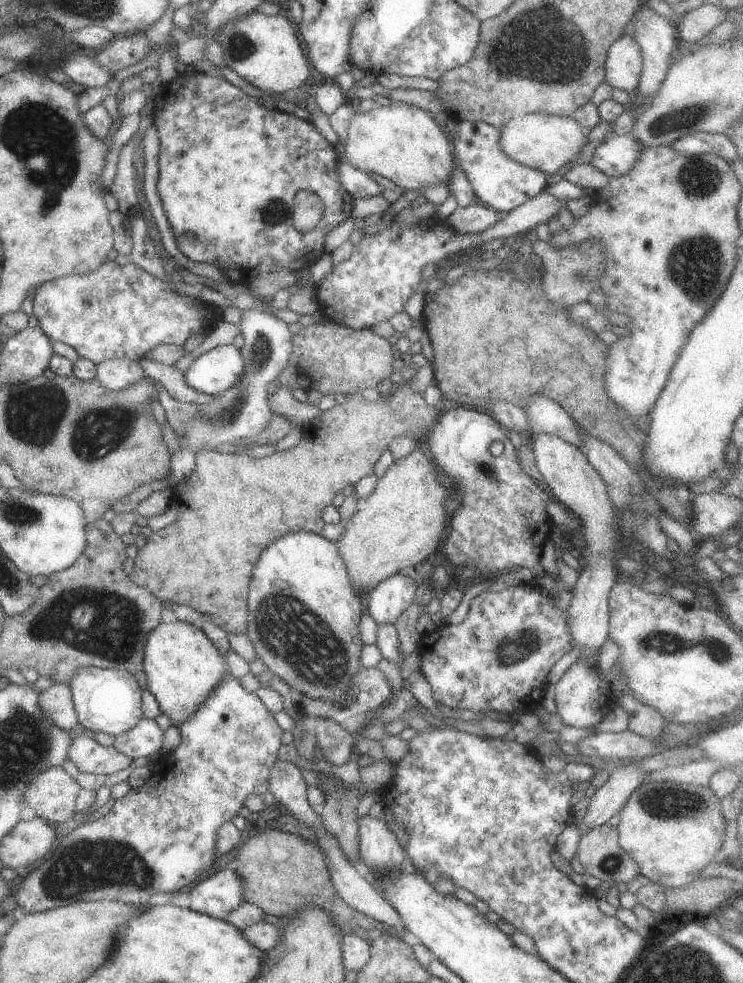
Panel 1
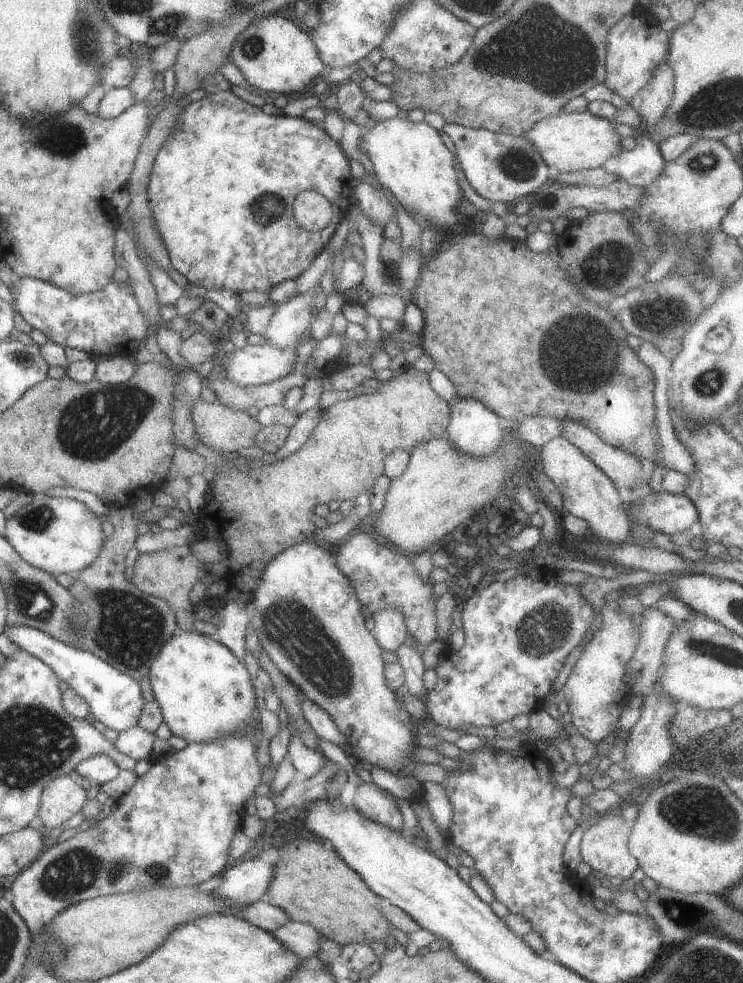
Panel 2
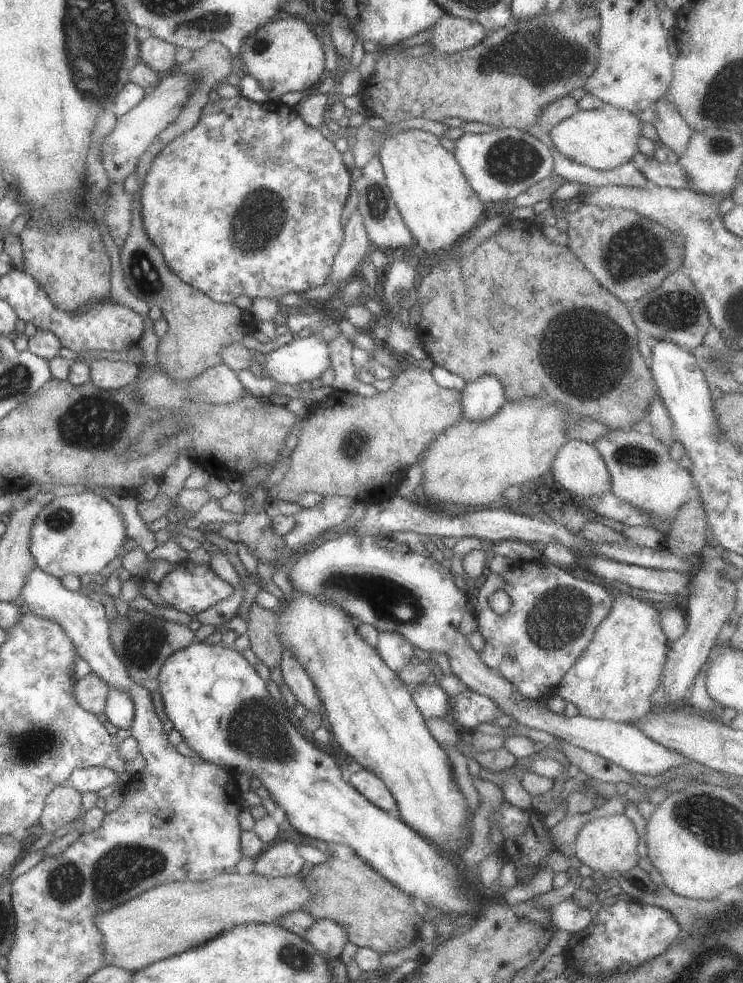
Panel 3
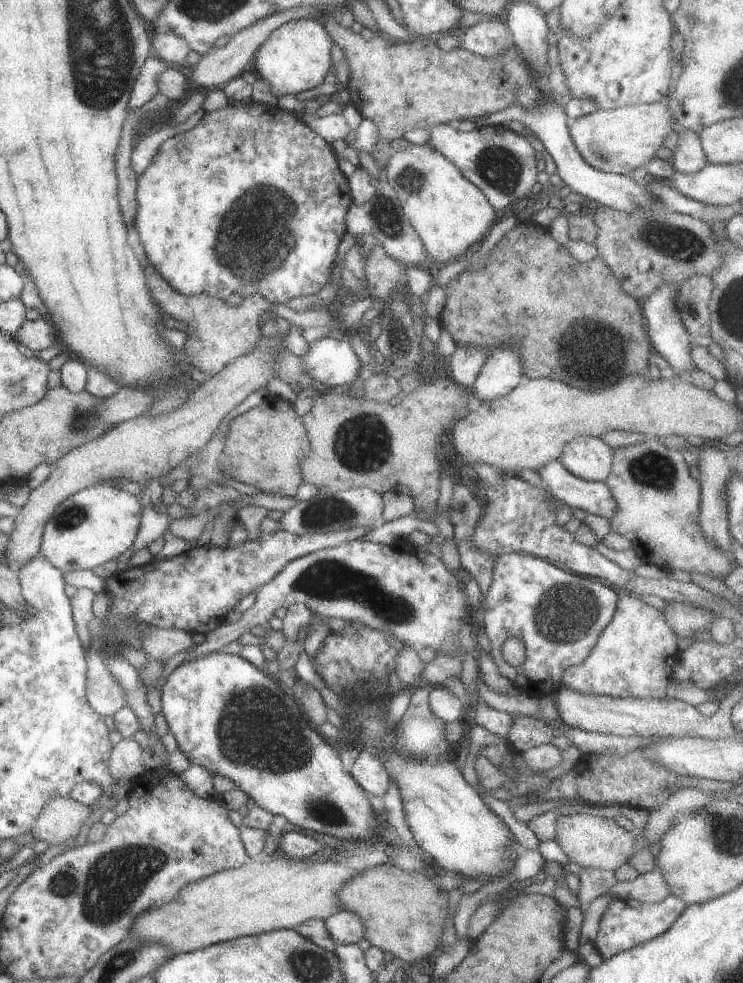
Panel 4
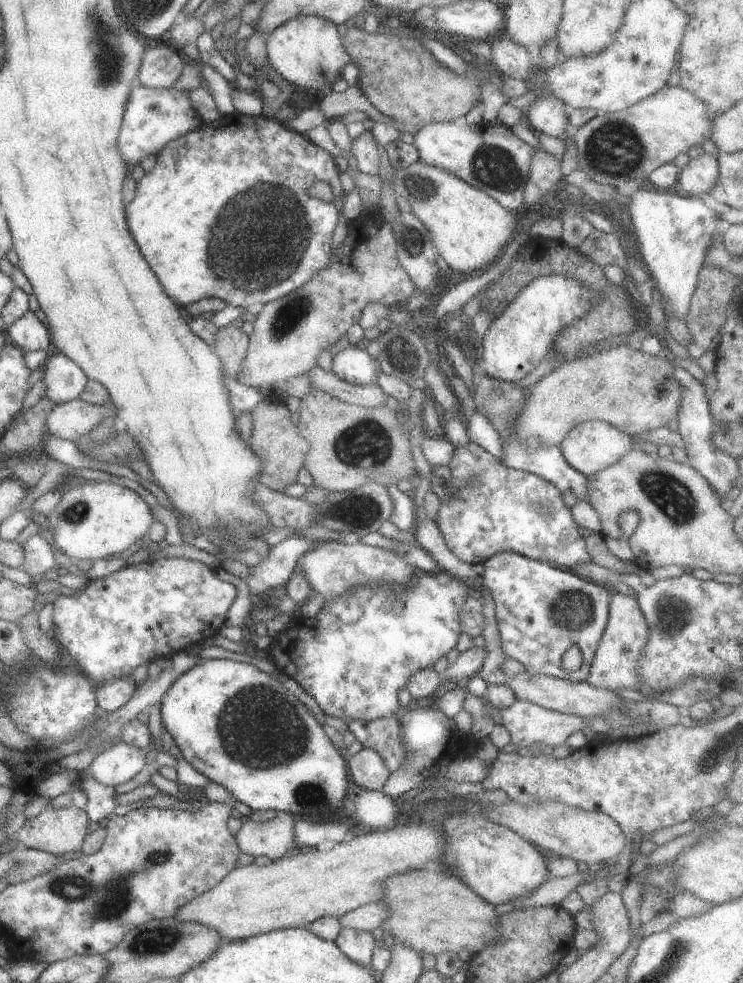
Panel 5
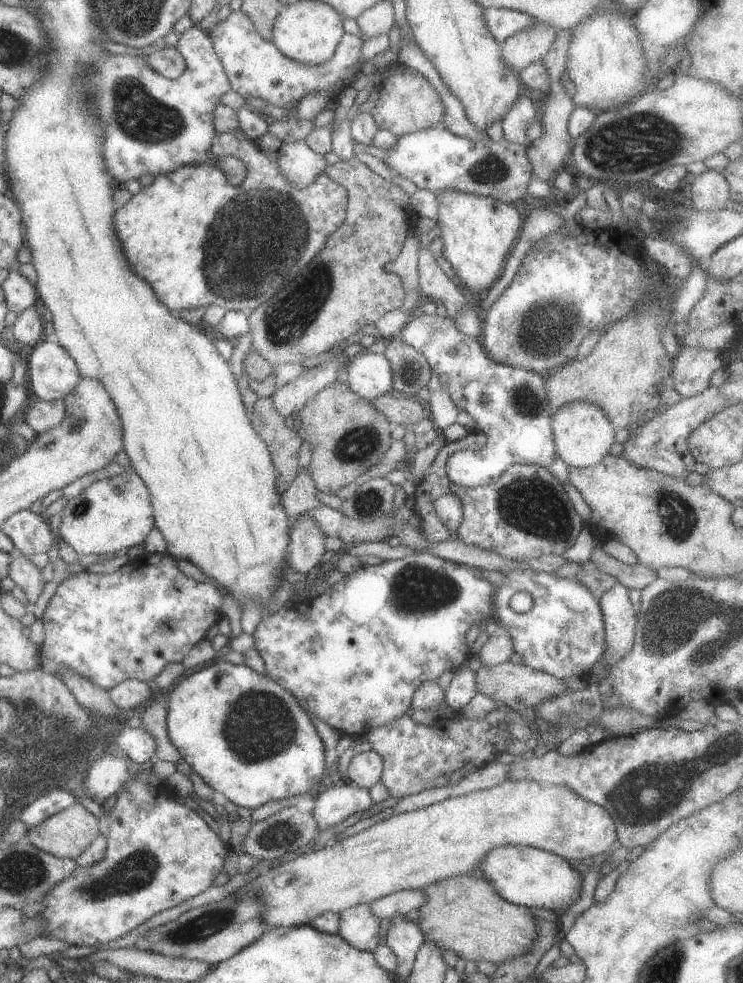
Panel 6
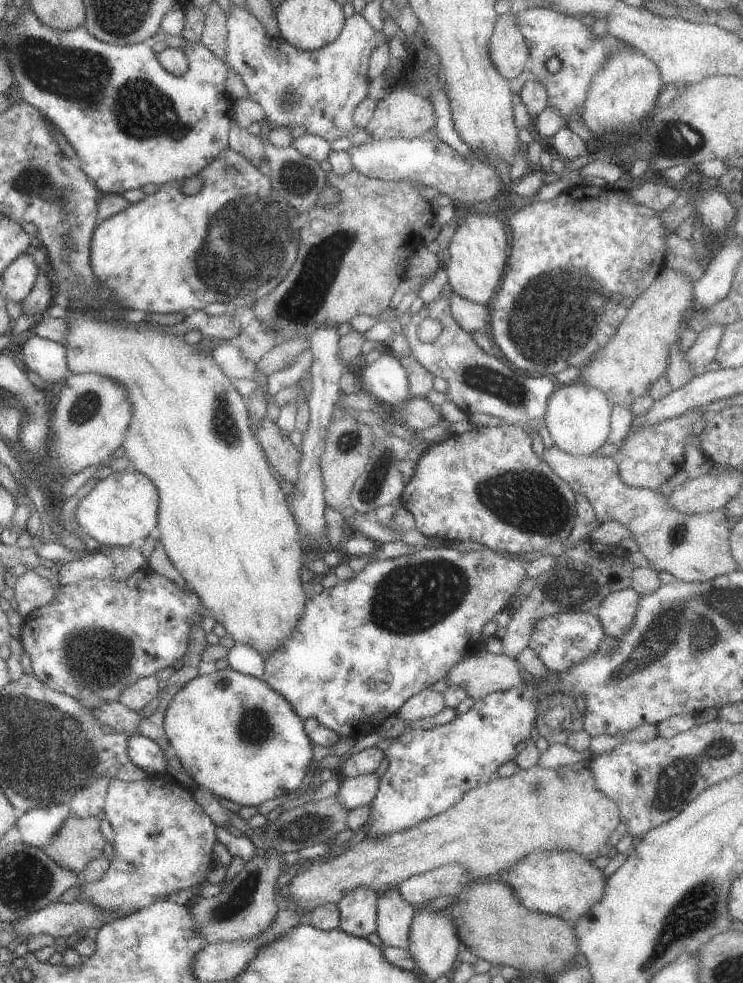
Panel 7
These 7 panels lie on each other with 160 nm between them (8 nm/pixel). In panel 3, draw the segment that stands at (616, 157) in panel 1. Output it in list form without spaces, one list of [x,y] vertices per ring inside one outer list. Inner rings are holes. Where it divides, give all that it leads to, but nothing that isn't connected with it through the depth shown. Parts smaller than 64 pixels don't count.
[[[647,157],[639,172],[648,183],[655,186],[687,189],[687,176],[675,163],[661,163],[652,157]]]

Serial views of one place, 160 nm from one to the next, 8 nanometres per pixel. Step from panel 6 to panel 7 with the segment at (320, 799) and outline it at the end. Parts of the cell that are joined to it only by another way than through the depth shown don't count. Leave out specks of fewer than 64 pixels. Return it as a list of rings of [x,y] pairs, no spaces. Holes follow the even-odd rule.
[[[374,772],[356,777],[341,778],[335,798],[345,810],[370,804],[378,787],[378,777]]]

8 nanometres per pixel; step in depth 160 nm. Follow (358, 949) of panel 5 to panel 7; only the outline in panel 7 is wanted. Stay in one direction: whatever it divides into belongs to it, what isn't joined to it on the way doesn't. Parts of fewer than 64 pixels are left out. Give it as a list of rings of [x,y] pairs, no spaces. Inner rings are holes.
[[[365,887],[343,894],[336,902],[340,916],[337,929],[359,938],[375,932],[377,897],[374,890]]]

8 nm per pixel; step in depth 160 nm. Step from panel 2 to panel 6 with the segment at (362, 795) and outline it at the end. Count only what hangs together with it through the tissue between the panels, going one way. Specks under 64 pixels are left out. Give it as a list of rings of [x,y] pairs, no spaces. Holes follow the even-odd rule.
[[[375,751],[356,753],[346,769],[344,774],[351,783],[368,789],[380,780],[382,758]]]

